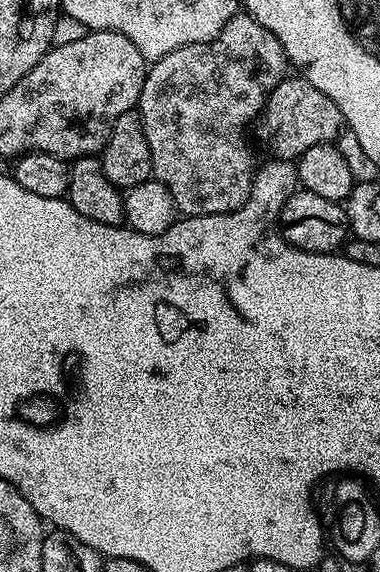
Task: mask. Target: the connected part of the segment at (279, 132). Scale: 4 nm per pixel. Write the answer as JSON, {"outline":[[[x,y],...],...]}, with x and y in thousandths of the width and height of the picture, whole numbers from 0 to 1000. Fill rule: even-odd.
{"outline":[[[755,133],[711,163],[700,178],[695,208],[711,226],[711,241],[721,247],[721,269],[734,276],[782,280],[811,259],[876,250],[903,233],[905,208],[895,189],[842,154],[792,133]]]}

